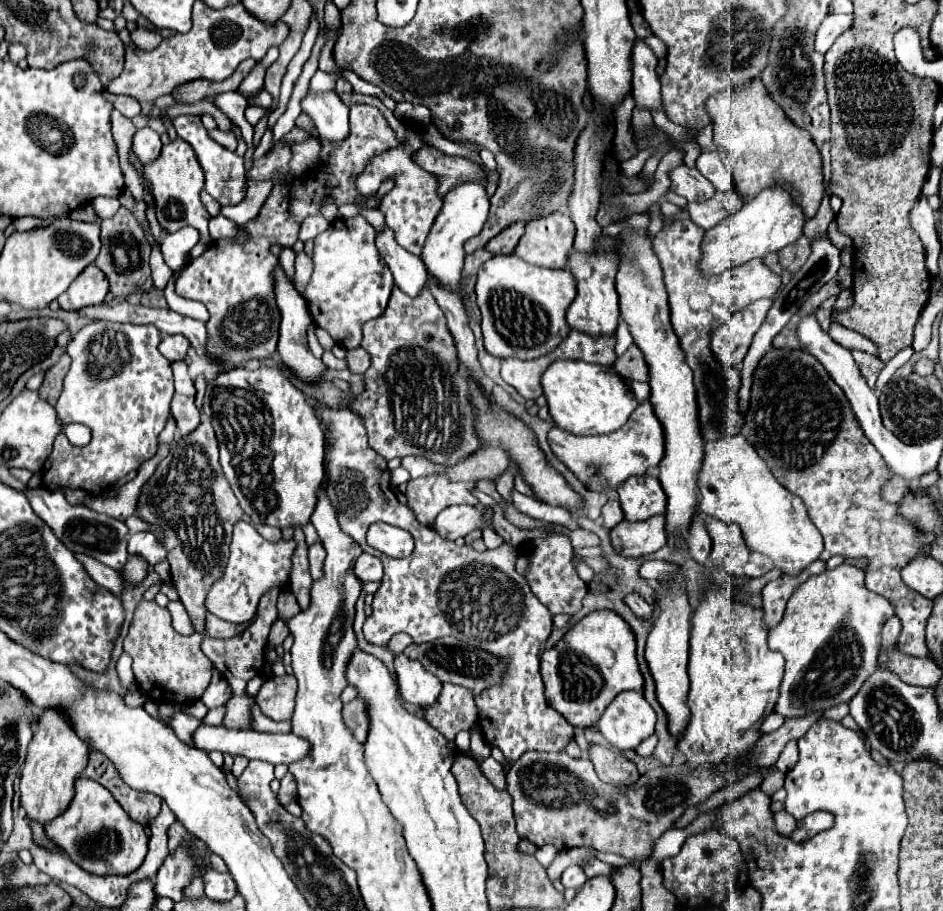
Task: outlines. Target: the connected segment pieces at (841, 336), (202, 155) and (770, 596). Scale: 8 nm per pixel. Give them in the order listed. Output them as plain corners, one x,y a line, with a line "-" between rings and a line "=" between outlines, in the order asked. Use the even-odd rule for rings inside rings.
830,321
828,335
830,335
838,345
842,345
842,347
846,347
846,349
860,349
860,351
866,351
866,353
872,353
872,355
878,353
874,343
870,343
870,347
868,347
868,339
866,339
866,337
862,337
862,335
850,331
850,329
846,329
846,327
840,325
838,321
=
182,115
182,117
174,117
172,119
174,129
178,133
178,137
182,137
184,141
188,141
192,145
192,149
196,151
196,157
204,169
206,175
206,191
220,203
220,205
236,205
244,199
246,195
246,181
244,181
244,159
238,157
236,153
228,151
226,147
218,145
208,131
204,129
200,115
=
818,559
816,563
812,563
812,567
808,567
808,571
804,571
802,575
798,575
796,579
792,577
786,577
782,575
780,579
768,583
764,589
762,589
762,613
764,613
764,623
768,629
776,627
782,617
784,617
784,609
786,609
786,603
792,595
792,591
802,585
810,575
820,575
826,571
826,563
822,559

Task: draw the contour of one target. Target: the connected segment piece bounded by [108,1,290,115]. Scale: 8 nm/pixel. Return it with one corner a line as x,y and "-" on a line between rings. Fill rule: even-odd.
196,1
192,9
192,29
188,33
162,39
154,51
132,51
126,47
124,71
108,85
108,91
136,97
142,105
142,113
152,115
150,103
160,95
168,95
176,85
192,79
222,81
232,75
244,59
252,57
260,61
270,47
280,47
288,35
290,27
286,23
260,23
244,11
242,3
226,9
210,9
202,1

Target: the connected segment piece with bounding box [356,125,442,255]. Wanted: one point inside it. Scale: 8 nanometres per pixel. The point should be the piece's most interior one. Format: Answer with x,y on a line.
411,208

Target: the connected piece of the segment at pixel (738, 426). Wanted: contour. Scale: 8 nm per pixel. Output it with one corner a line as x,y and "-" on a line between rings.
682,217
666,225
652,239
652,247
664,271
664,285
668,291
672,329
680,341
680,347
684,349
686,363
694,373
702,437
704,441
720,441
720,439
738,435
744,427
744,415
740,411
740,397
738,397
742,377
738,369
720,367
720,363
716,361
710,349
710,335
736,311
748,307
750,303
758,299
776,297
782,281
780,281
780,275
770,271
762,259
750,259
748,263
722,271
718,275
704,275
698,269
702,259
704,233
706,231
702,227
696,227
696,223
692,223
690,217

